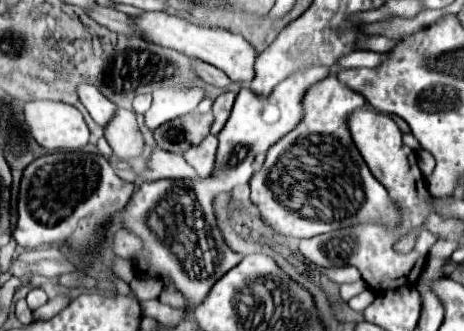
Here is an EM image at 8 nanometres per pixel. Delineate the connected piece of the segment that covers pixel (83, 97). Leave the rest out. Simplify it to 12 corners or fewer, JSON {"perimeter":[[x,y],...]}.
{"perimeter":[[79,84],[79,100],[91,118],[105,126],[115,114],[111,104],[95,86]]}

